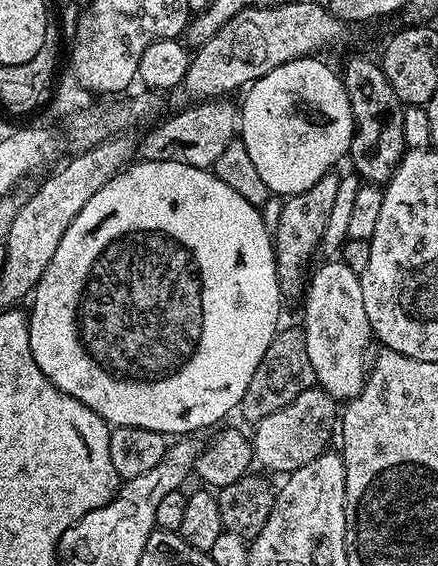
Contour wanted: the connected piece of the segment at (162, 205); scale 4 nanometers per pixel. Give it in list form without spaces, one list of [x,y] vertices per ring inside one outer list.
[[[145,159],[133,162],[106,181],[106,185],[102,185],[86,205],[82,205],[82,213],[70,221],[70,229],[66,229],[62,241],[58,241],[58,249],[54,257],[50,257],[50,265],[46,265],[46,273],[42,273],[36,290],[30,296],[32,311],[27,312],[30,353],[38,369],[42,369],[55,387],[94,409],[94,413],[112,427],[154,429],[169,437],[188,437],[196,433],[192,431],[200,431],[203,427],[215,428],[219,419],[239,408],[246,385],[250,385],[250,377],[254,377],[254,369],[258,369],[258,361],[262,361],[262,353],[266,353],[281,326],[280,302],[282,296],[276,276],[274,235],[264,224],[261,208],[246,201],[237,190],[230,189],[211,170],[182,165],[178,161]]]

